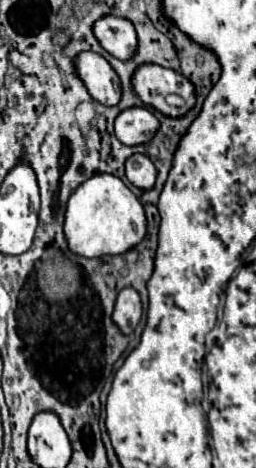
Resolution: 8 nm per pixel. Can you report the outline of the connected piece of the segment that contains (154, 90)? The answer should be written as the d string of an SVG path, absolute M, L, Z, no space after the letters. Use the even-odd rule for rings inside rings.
M141 65L135 71L131 83L133 83L133 89L137 91L139 99L145 105L155 107L165 117L183 117L189 109L195 107L193 83L185 75L181 75L173 69L165 69L159 65ZM171 93L181 95L187 101L185 107L169 107L165 97Z

